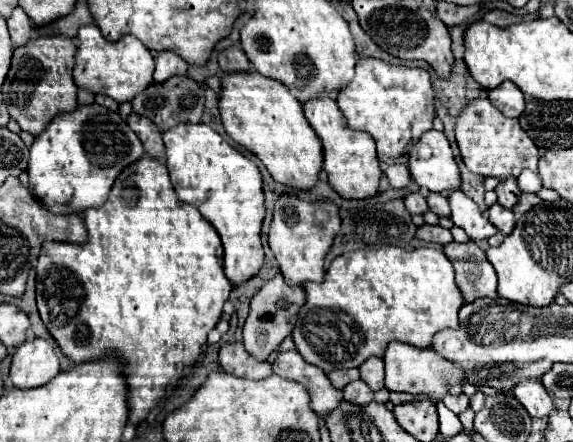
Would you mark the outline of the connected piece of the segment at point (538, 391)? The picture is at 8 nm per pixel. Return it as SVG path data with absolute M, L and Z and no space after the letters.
M523 378L521 382L517 382L517 386L513 386L513 394L531 416L549 416L551 412L555 412L553 400L539 380Z

